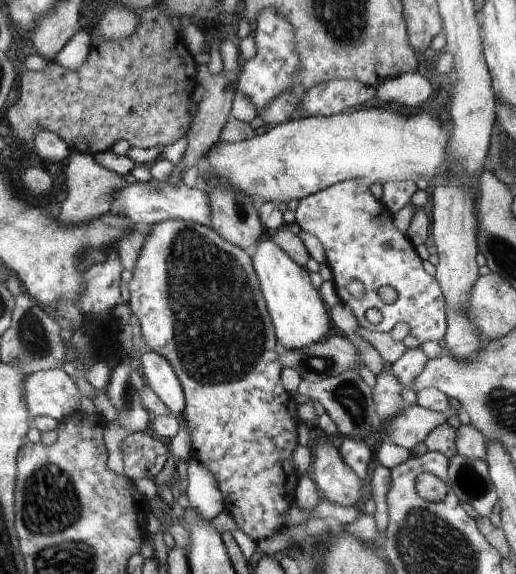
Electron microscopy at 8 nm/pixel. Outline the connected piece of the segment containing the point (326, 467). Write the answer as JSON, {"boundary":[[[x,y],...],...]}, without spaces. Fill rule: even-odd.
{"boundary":[[[322,438],[318,440],[316,448],[311,448],[314,463],[312,463],[312,481],[316,484],[323,498],[340,506],[357,506],[360,502],[361,480],[346,465],[340,456],[340,450],[332,447],[332,439]]]}

